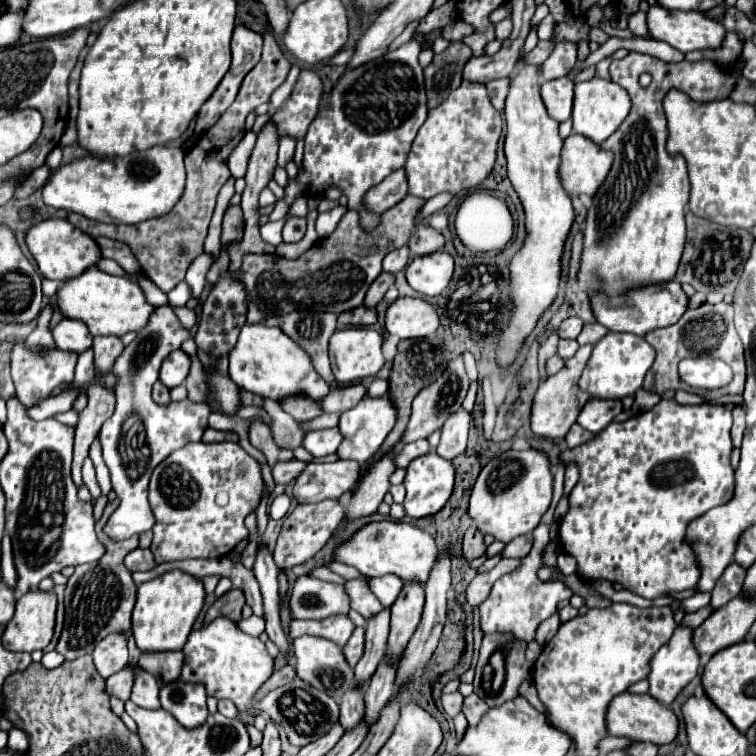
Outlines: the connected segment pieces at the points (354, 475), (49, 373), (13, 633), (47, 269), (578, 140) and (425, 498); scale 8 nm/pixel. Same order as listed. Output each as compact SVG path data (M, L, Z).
M339 460L333 464L309 464L305 472L295 480L293 496L297 502L323 502L327 498L341 498L351 492L359 480L361 464L355 460Z
M15 342L13 352L11 352L11 372L13 372L13 382L17 388L17 398L27 406L37 406L39 402L47 400L53 392L53 388L61 386L63 382L73 380L73 370L75 370L77 356L71 352L63 352L55 348L55 352L47 352L47 356L35 356L33 352L27 352L27 346L23 342Z
M27 592L17 600L13 620L3 634L3 646L15 652L45 650L55 632L55 592Z
M47 218L41 220L39 224L33 224L25 234L25 242L39 266L39 272L51 280L65 282L69 278L79 276L83 270L95 266L101 260L101 252L95 240L85 232L81 232L79 228L71 226L69 220L61 220L61 218Z
M571 134L561 152L561 180L571 196L595 196L613 164L613 152L601 150L585 136Z
M437 452L419 456L407 468L407 496L403 508L409 518L425 518L437 514L449 500L455 484L455 468Z

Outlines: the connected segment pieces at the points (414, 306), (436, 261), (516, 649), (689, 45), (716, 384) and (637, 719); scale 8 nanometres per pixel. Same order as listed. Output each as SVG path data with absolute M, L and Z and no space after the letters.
M397 298L385 314L385 328L399 338L427 338L439 328L437 310L421 298Z
M433 252L429 256L415 258L407 270L407 282L423 296L439 296L453 276L453 258L445 252Z
M493 632L483 636L473 686L475 686L475 694L481 700L485 700L491 708L517 698L517 688L521 686L521 682L531 678L531 664L525 660L525 648L527 648L527 642L517 640L509 632Z
M651 6L647 10L647 28L655 40L663 40L681 52L715 48L725 38L725 28L697 10Z
M699 356L687 358L679 364L679 376L693 388L723 388L731 382L731 368L723 360Z
M623 692L609 704L607 730L611 736L627 736L637 742L653 742L653 744L661 746L661 744L671 744L677 738L679 718L675 716L675 712L671 708L657 702L651 694Z

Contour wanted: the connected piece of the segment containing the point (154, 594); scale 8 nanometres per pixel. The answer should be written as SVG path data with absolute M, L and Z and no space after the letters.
M171 570L143 582L137 590L137 604L133 608L133 636L141 652L181 650L187 636L205 604L203 582L183 570Z

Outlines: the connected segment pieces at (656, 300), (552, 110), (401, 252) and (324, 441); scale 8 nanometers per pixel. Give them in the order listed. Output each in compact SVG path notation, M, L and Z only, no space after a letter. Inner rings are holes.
M677 280L649 284L647 288L645 286L629 288L625 294L615 298L609 298L607 294L601 294L601 292L595 292L591 296L591 310L599 324L603 324L611 332L631 332L637 336L645 336L647 332L675 324L687 310L687 304L689 304L689 298Z
M569 78L545 80L541 84L541 98L551 118L565 122L571 118L573 108L573 82Z
M403 246L399 250L393 250L385 256L383 260L383 272L389 272L389 274L397 274L401 272L409 262L409 248Z
M325 428L325 430L309 432L303 440L303 448L307 448L313 456L327 456L327 454L335 454L341 442L343 442L343 434L339 432L339 428Z

